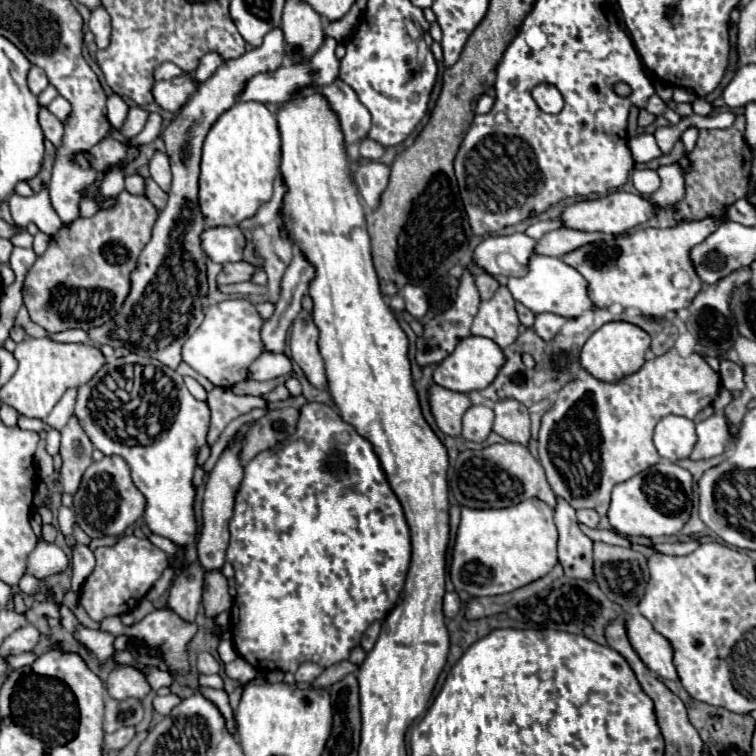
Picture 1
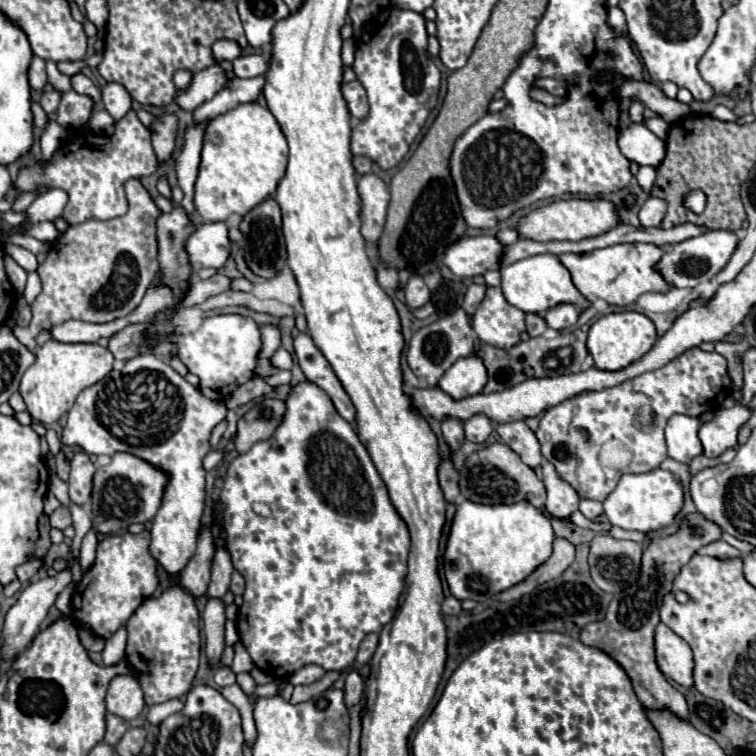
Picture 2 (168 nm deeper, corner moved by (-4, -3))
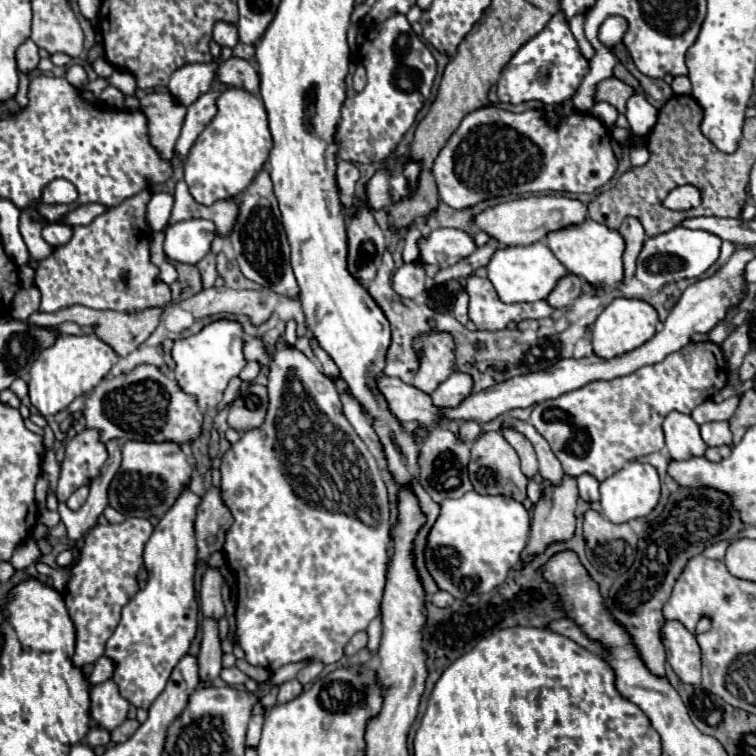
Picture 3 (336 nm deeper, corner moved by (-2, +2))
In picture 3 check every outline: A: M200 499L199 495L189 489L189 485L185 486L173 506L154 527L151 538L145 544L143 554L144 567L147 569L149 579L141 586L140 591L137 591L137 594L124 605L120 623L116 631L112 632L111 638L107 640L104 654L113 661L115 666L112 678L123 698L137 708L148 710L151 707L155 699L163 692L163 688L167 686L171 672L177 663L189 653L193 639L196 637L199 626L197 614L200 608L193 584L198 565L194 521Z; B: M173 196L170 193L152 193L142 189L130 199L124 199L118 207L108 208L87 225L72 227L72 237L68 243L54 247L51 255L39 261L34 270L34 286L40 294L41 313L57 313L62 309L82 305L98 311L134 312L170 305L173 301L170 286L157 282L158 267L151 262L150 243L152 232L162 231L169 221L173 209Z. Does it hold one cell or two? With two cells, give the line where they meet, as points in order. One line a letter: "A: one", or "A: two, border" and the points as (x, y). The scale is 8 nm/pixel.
A: one
B: two, border (153, 193), (146, 204), (146, 222), (152, 231)

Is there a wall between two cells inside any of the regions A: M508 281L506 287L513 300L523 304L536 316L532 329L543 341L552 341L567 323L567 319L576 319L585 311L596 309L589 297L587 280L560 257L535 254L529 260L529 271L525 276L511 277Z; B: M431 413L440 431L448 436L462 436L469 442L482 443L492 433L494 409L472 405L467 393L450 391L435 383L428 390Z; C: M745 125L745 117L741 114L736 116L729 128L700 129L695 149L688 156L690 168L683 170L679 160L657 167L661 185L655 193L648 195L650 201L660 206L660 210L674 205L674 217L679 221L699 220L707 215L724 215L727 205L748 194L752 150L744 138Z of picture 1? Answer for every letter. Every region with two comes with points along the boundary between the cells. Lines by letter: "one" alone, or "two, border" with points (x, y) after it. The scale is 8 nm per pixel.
A: two, border (536, 316), (540, 312), (553, 312), (566, 319)
B: two, border (471, 403), (461, 417), (462, 435)
C: two, border (686, 171), (684, 174), (684, 196), (675, 206)

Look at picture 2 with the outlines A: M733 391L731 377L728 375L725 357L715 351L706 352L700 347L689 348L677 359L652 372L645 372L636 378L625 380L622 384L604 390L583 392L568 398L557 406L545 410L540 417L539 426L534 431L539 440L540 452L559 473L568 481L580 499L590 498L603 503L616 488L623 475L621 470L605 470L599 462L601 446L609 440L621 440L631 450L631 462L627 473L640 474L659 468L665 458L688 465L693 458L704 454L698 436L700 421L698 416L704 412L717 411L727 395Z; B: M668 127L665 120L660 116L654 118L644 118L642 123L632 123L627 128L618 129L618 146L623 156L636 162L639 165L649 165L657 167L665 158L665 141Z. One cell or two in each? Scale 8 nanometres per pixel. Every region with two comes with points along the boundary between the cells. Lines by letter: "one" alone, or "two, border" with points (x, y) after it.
A: two, border (697, 417), (675, 413), (666, 422), (663, 428), (663, 436), (668, 456)
B: two, border (641, 123), (653, 133), (664, 141)

